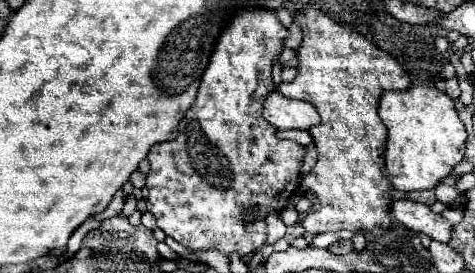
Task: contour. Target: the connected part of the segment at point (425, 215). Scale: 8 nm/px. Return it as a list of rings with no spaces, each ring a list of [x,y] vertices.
[[[393,200],[391,216],[409,230],[423,232],[433,240],[447,242],[451,238],[451,226],[439,214],[431,212],[427,204],[413,200]]]

